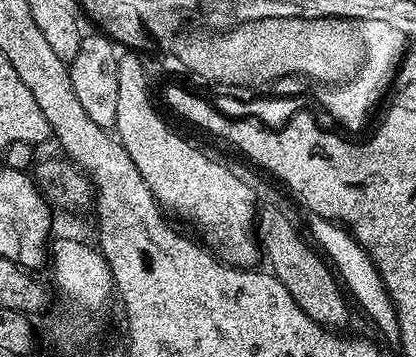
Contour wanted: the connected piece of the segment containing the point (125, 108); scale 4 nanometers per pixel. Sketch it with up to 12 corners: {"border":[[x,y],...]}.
{"border":[[118,55],[122,147],[227,266],[260,262],[254,190],[181,138]]}

